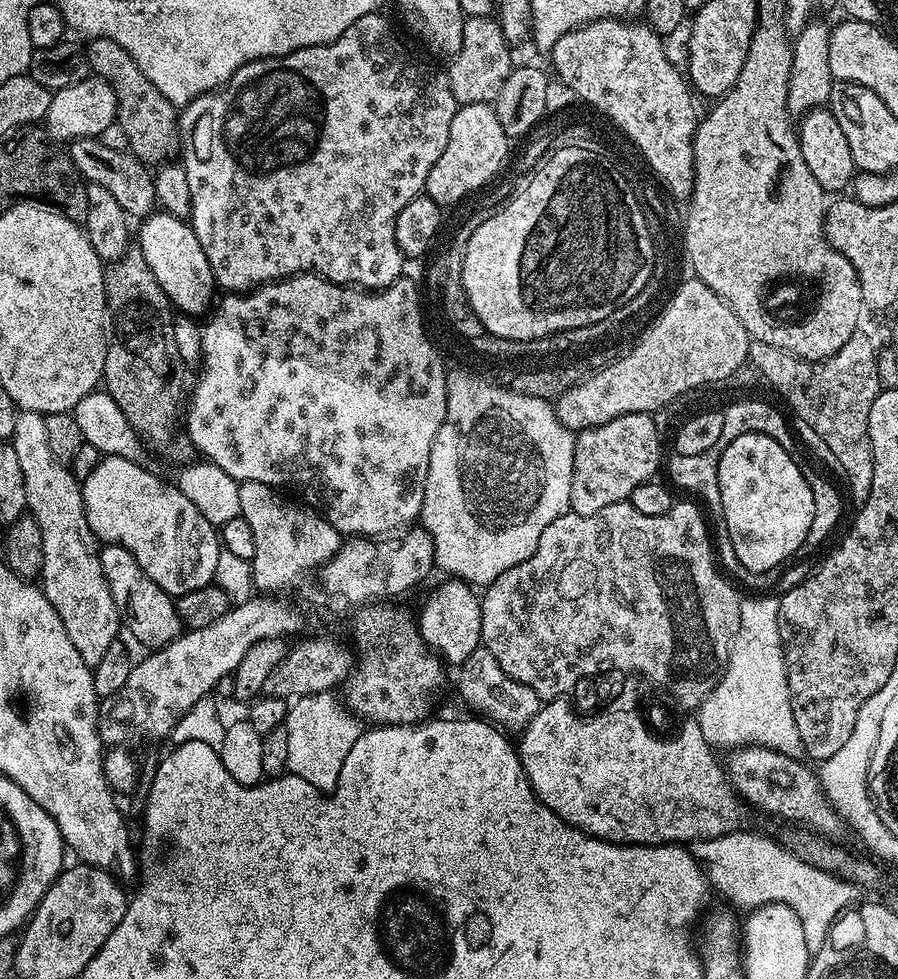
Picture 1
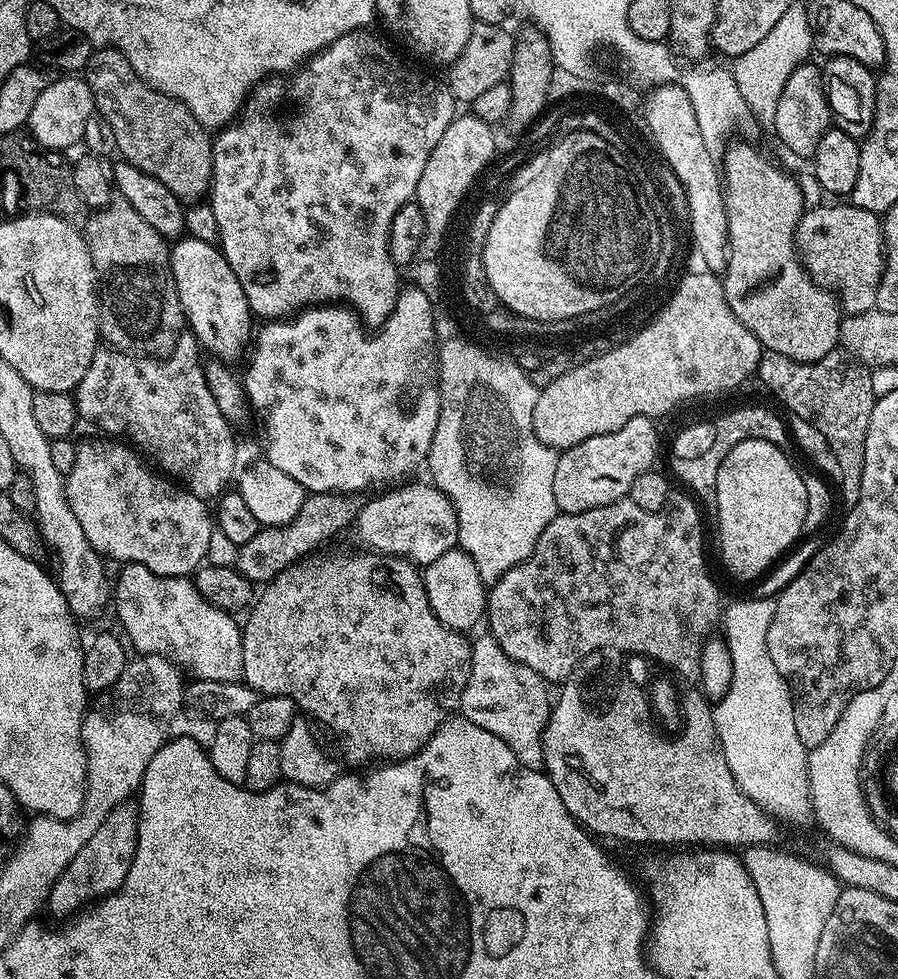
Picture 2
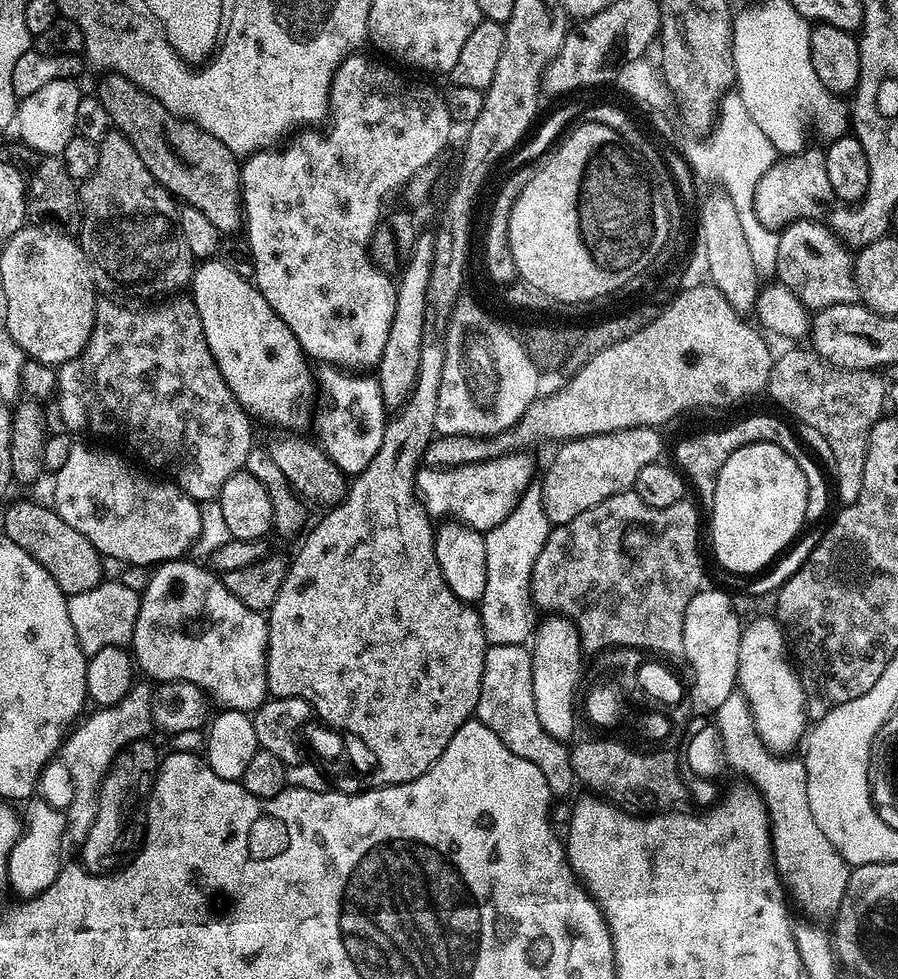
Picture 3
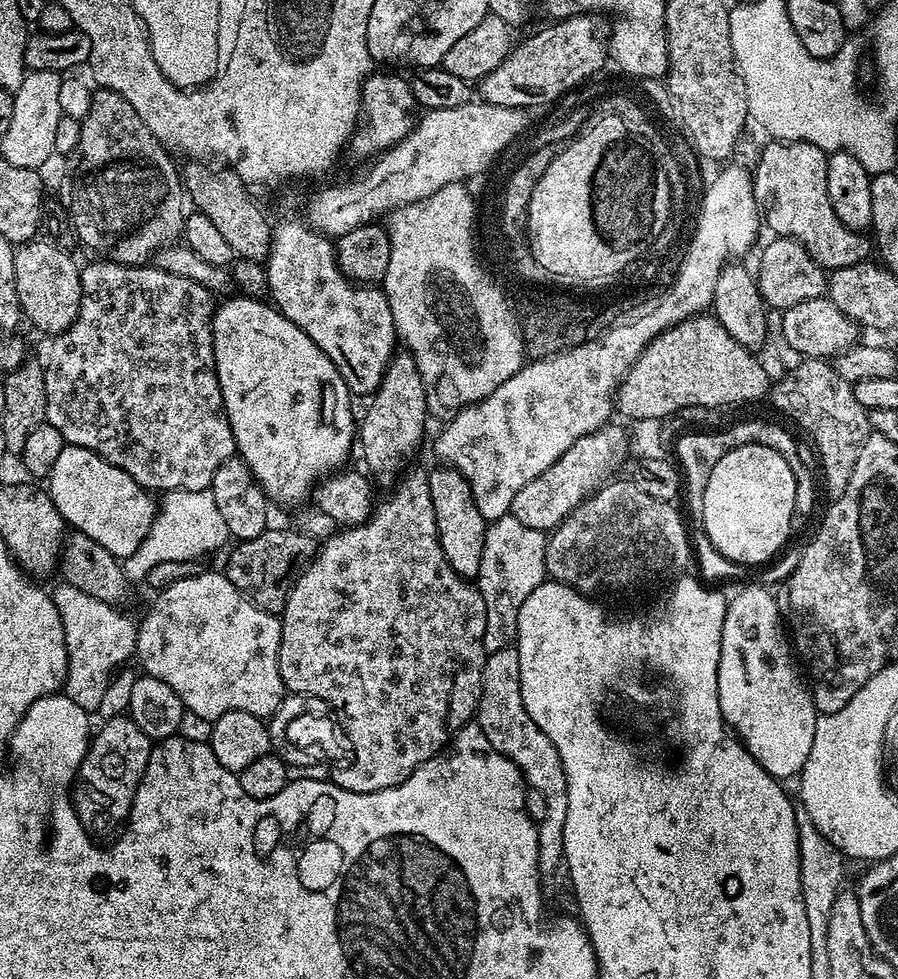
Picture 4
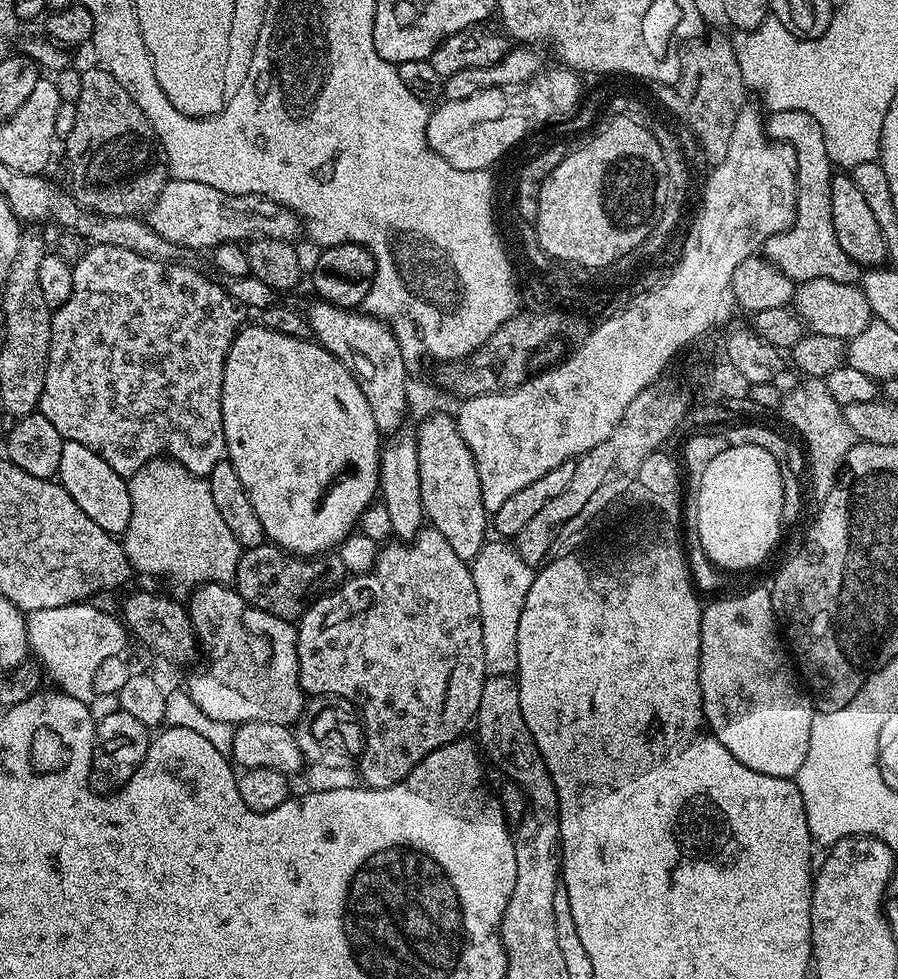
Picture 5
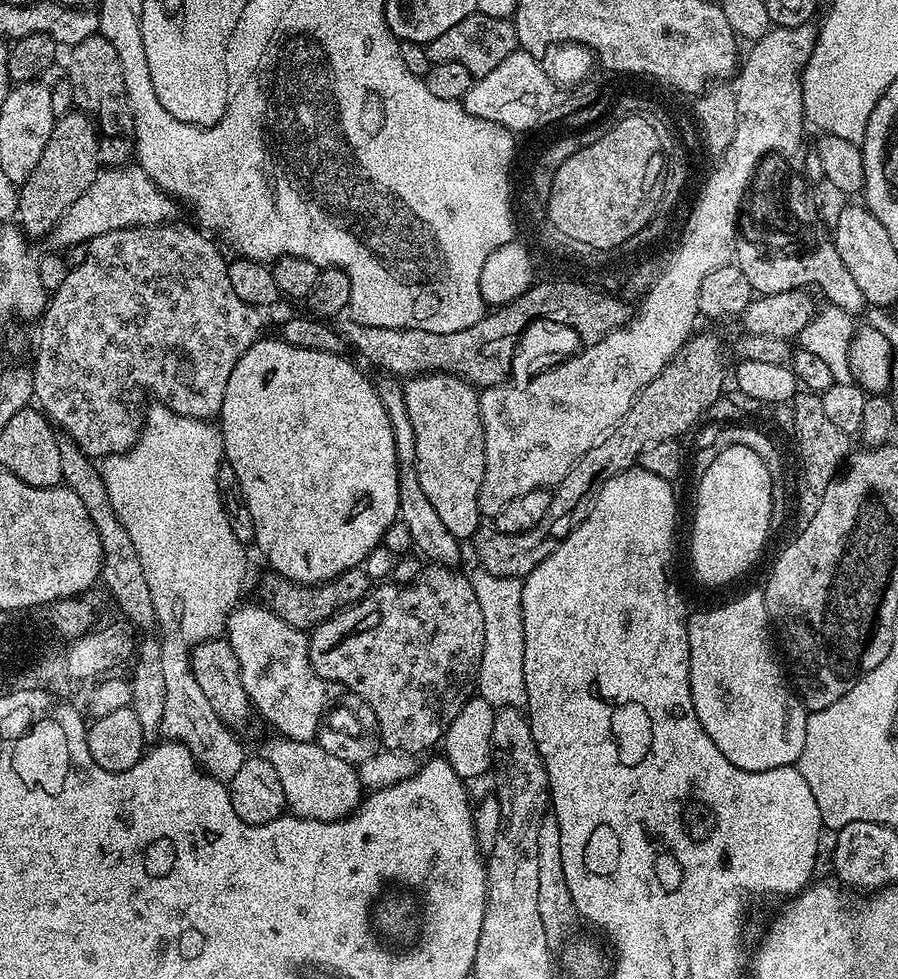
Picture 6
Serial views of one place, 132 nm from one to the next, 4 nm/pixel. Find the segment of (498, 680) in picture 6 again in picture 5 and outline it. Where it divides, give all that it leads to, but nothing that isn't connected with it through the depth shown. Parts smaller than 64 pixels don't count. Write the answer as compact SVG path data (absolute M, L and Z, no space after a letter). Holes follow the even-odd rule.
M492 538L470 562L474 587L478 590L478 610L482 614L482 654L488 676L510 676L518 666L518 618L526 606L526 594L536 572L516 553L511 543Z

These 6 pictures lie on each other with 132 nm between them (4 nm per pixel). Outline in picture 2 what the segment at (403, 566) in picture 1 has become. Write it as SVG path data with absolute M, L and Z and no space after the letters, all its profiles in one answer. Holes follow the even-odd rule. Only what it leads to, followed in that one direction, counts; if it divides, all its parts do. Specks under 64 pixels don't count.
M404 482L367 501L354 523L356 540L361 549L379 552L382 556L402 556L417 566L442 558L457 547L456 510L447 496L431 483Z

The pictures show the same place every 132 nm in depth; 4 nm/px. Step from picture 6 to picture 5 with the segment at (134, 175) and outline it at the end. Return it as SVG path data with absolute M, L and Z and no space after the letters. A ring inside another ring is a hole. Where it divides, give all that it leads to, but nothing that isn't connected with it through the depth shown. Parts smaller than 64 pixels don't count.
M175 178L168 179L162 186L158 198L146 213L146 223L156 234L166 238L167 242L176 244L180 250L186 248L211 250L220 244L234 244L262 238L295 241L296 235L301 235L302 232L301 217L270 198L254 194L226 194L222 190L214 190L214 186L206 186L206 182L190 182Z

